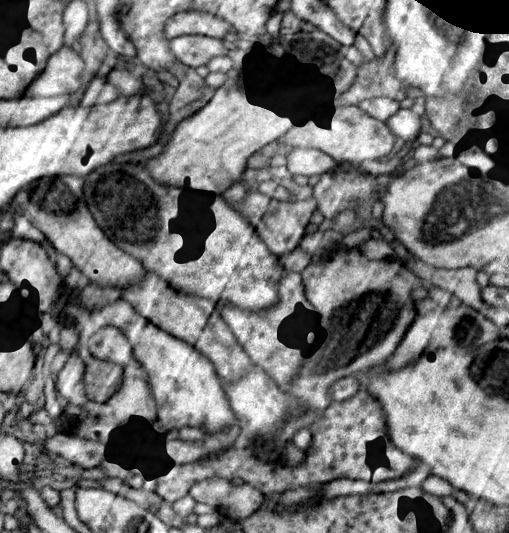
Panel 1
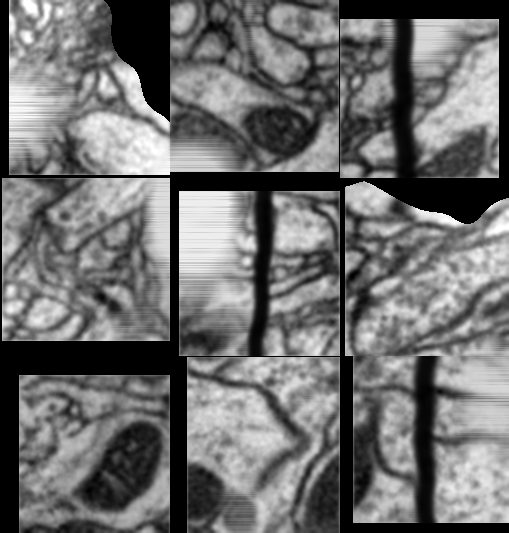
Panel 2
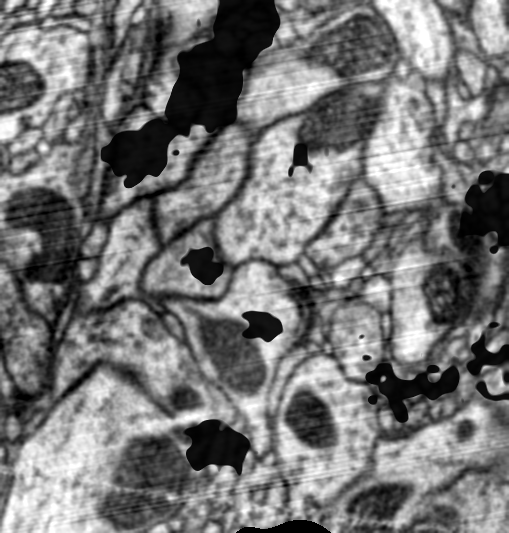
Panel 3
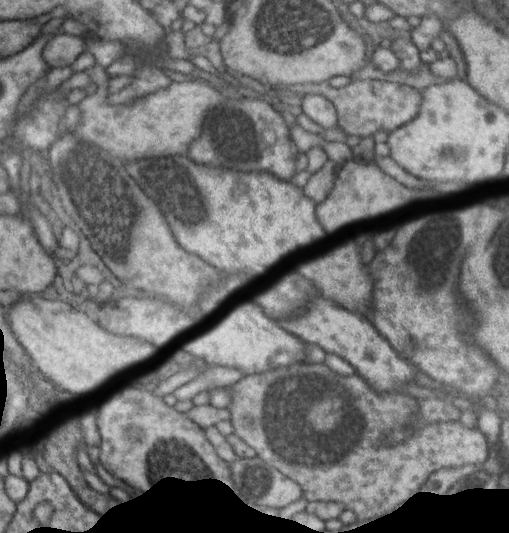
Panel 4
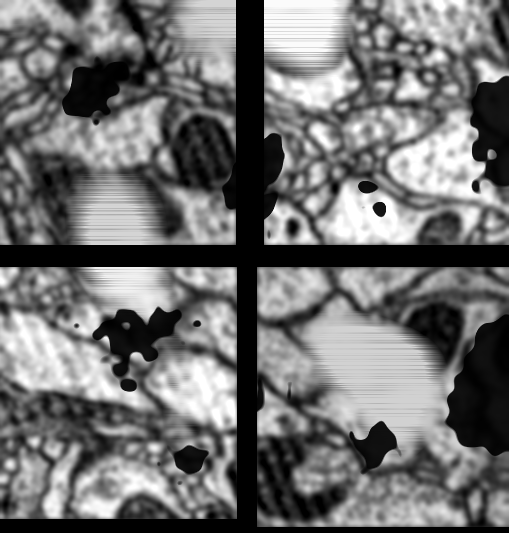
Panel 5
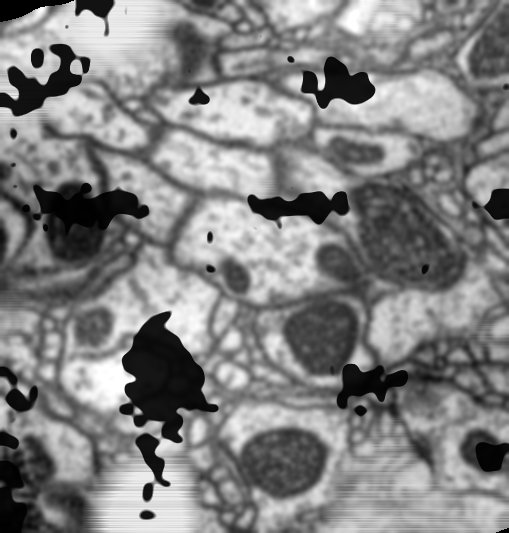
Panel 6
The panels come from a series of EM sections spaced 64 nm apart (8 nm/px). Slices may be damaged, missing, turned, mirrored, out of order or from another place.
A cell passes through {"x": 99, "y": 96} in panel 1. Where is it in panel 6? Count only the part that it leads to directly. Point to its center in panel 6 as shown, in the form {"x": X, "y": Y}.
{"x": 503, "y": 379}

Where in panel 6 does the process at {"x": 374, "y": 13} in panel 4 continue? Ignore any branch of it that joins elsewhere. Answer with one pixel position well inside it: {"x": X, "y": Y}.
{"x": 203, "y": 491}

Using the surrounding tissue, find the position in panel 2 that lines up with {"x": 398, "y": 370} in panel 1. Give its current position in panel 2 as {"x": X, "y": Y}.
{"x": 293, "y": 460}

